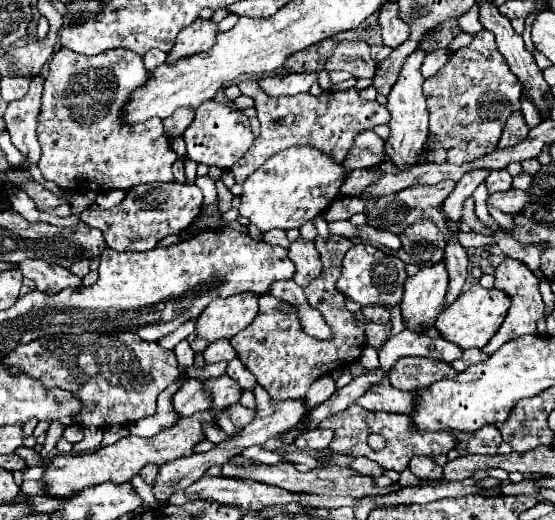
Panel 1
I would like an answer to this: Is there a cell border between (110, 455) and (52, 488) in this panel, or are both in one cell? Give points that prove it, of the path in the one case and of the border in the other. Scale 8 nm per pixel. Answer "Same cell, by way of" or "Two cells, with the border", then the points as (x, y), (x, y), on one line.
Same cell, by way of (81, 468)

